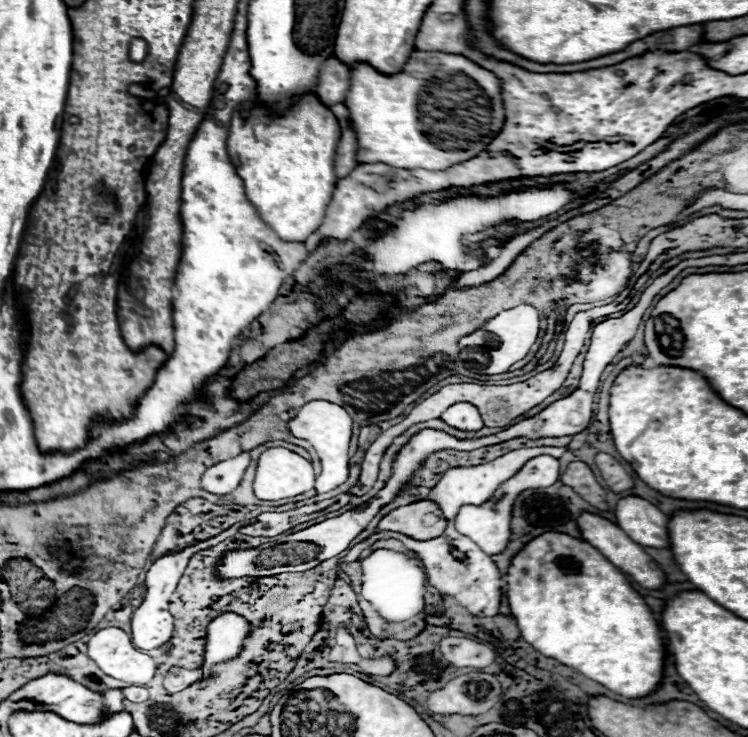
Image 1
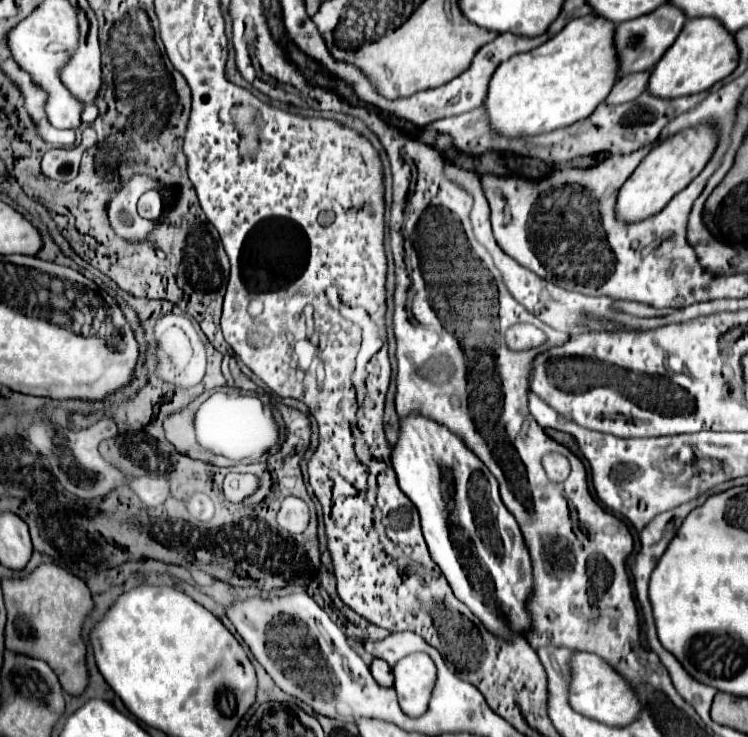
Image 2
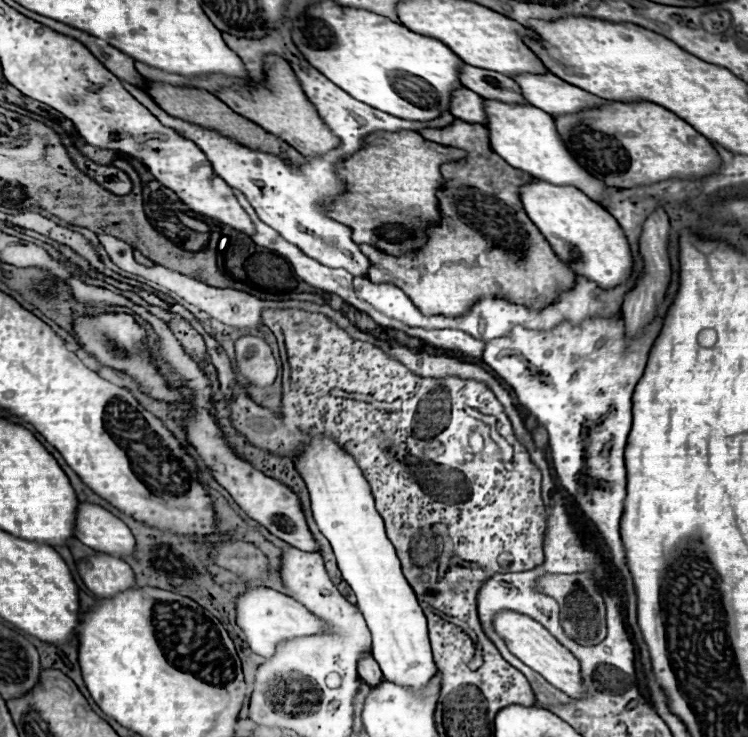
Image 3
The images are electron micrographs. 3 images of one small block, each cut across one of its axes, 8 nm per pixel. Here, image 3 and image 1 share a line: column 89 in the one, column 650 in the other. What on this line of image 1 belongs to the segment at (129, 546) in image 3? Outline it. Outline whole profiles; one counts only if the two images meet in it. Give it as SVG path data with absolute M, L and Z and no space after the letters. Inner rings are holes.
M626 496L616 504L616 524L638 544L668 548L668 516L638 496Z

